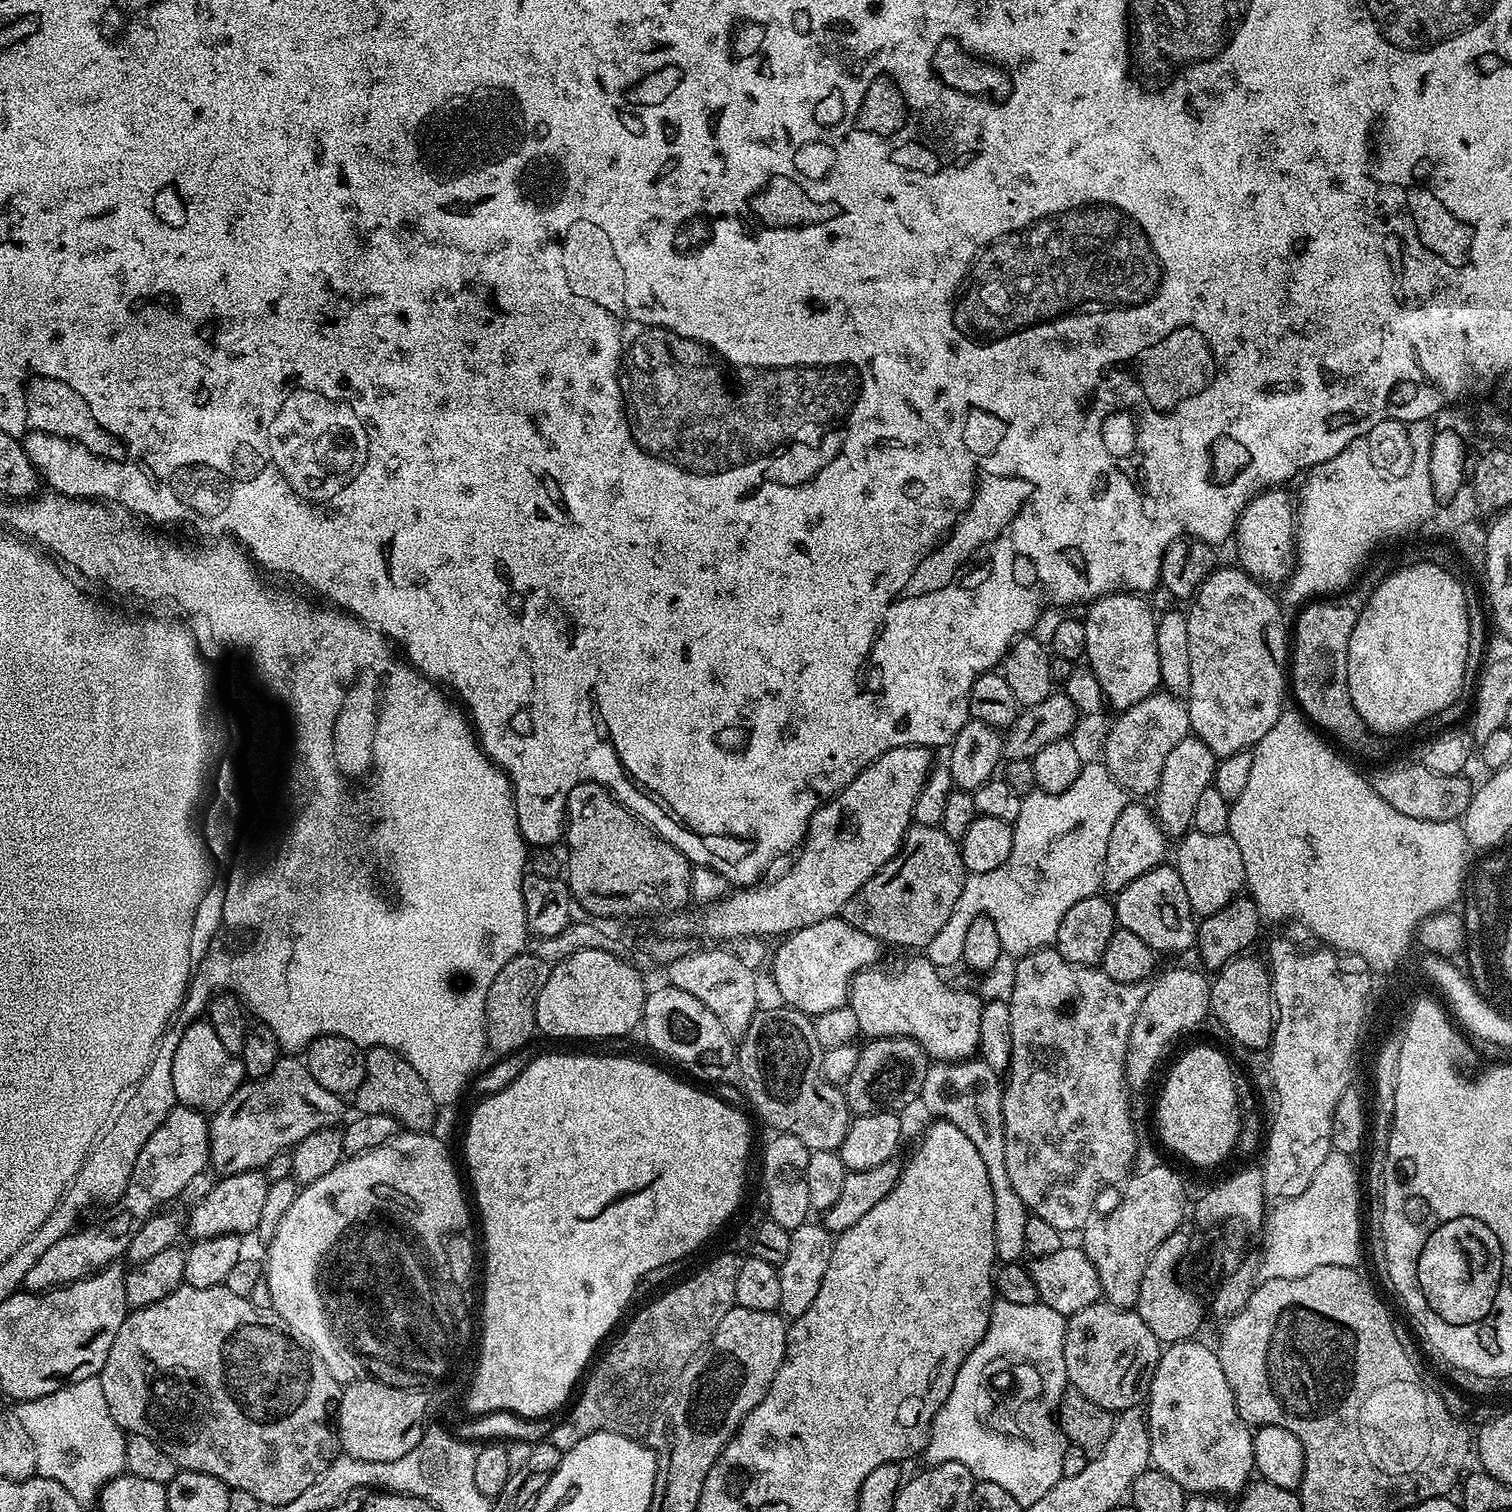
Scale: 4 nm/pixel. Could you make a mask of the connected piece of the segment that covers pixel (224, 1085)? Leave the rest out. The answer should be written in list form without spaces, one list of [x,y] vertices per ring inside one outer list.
[[[196,1018],[188,1023],[190,1024],[183,1030],[168,1062],[171,1066],[171,1082],[177,1101],[183,1107],[212,1112],[236,1094],[247,1079],[244,1061],[239,1055],[226,1050],[207,1019]]]

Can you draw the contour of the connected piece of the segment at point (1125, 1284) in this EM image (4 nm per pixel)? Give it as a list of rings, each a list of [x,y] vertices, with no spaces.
[[[1164,1164],[1144,1168],[1134,1176],[1123,1185],[1120,1201],[1105,1216],[1097,1215],[1089,1220],[1082,1230],[1082,1247],[1086,1258],[1094,1262],[1094,1270],[1098,1270],[1103,1299],[1116,1308],[1135,1309],[1146,1262],[1150,1262],[1154,1250],[1158,1250],[1170,1234],[1181,1231],[1184,1203],[1188,1200],[1183,1178]]]

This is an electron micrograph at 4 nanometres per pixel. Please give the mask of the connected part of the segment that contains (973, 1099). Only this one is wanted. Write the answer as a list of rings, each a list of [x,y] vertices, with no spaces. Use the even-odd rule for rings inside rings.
[[[983,1058],[929,1063],[926,1082],[922,1082],[920,1091],[922,1104],[933,1112],[933,1117],[948,1120],[954,1126],[958,1126],[958,1130],[962,1130],[962,1134],[966,1134],[966,1138],[974,1142],[974,1150],[982,1154],[982,1163],[986,1165],[986,1174],[990,1178],[990,1190],[994,1190],[994,1234],[998,1238],[1024,1238],[1030,1213],[1022,1198],[1018,1198],[1014,1186],[1010,1186],[1010,1174],[1006,1174],[1006,1130],[1002,1122],[1003,1097],[1001,1073],[996,1072]]]

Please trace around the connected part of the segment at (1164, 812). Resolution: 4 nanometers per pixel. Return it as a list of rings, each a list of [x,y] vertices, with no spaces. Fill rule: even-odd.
[[[1191,734],[1184,736],[1182,742],[1178,742],[1174,750],[1170,750],[1166,766],[1162,766],[1160,786],[1154,793],[1156,818],[1169,837],[1183,837],[1192,828],[1194,806],[1198,803],[1202,790],[1213,787],[1217,763],[1218,758],[1212,753],[1210,746]]]

